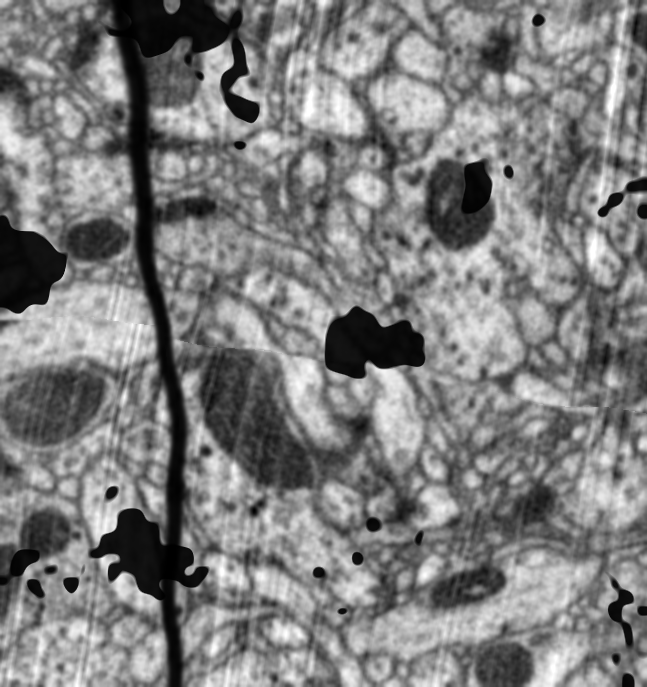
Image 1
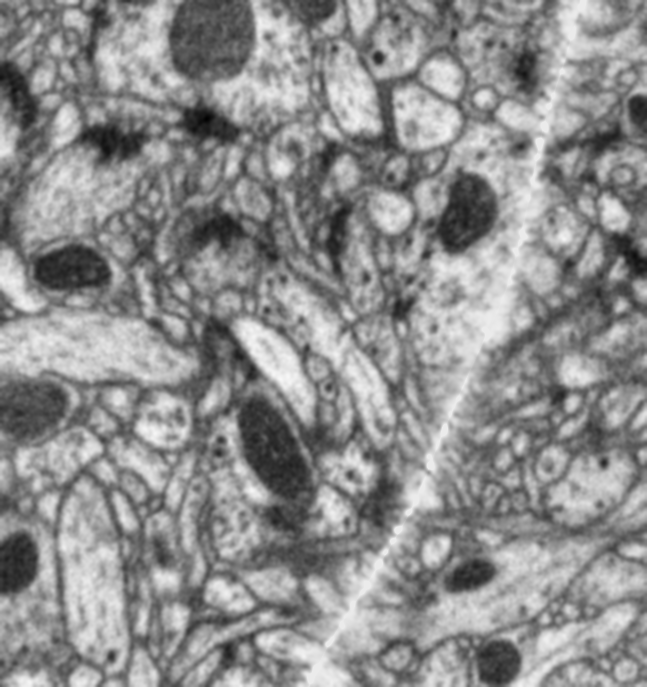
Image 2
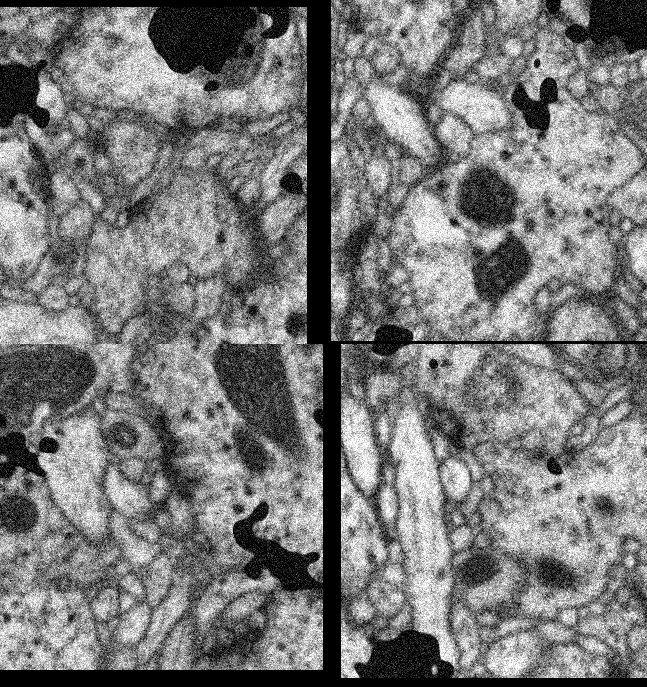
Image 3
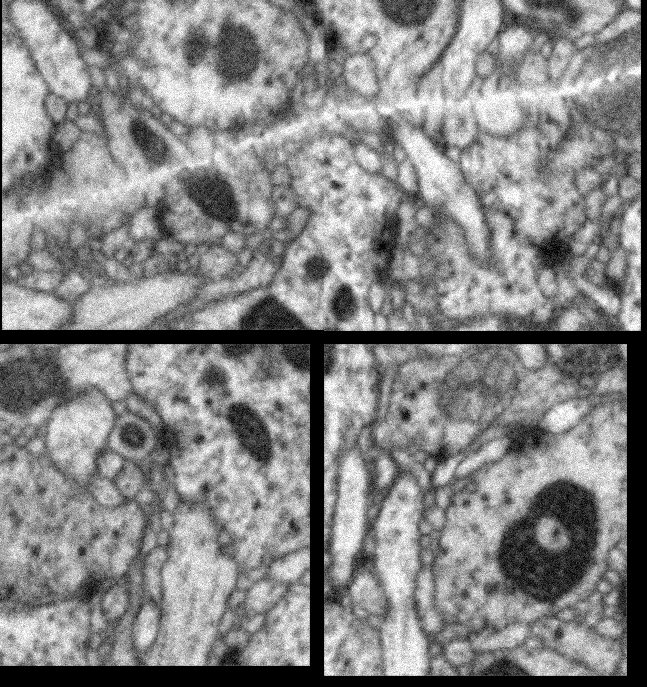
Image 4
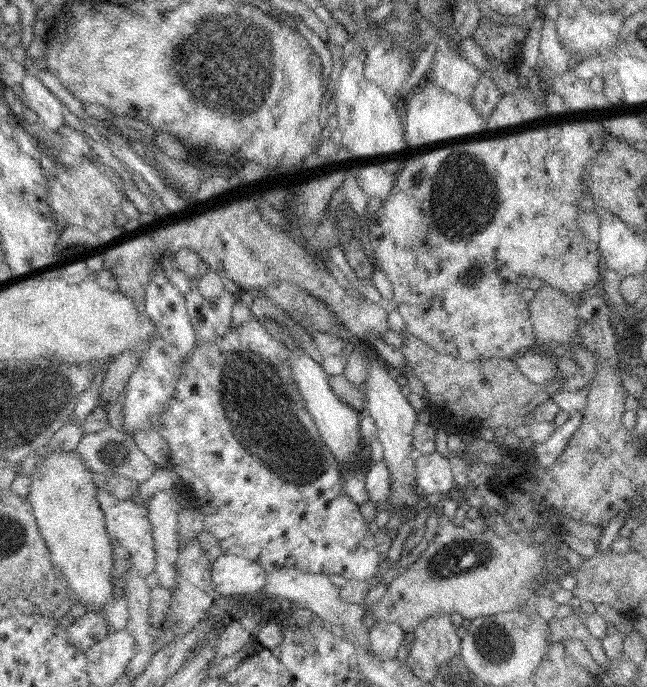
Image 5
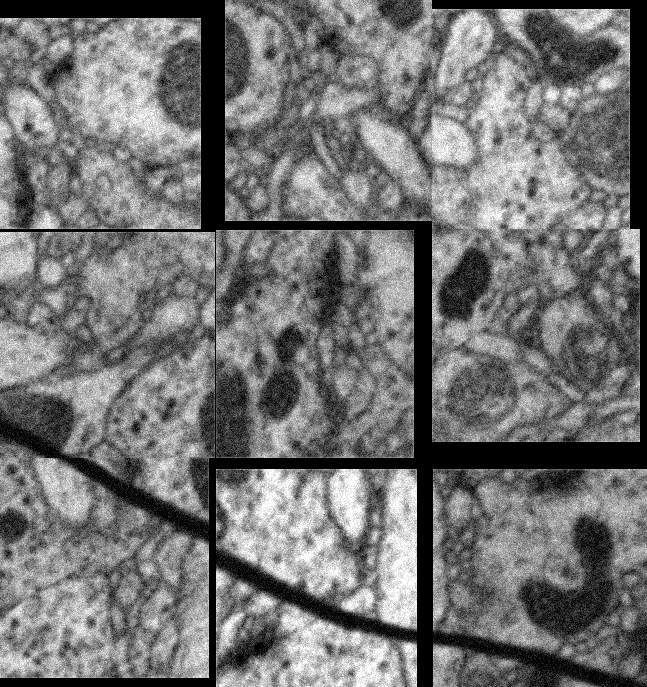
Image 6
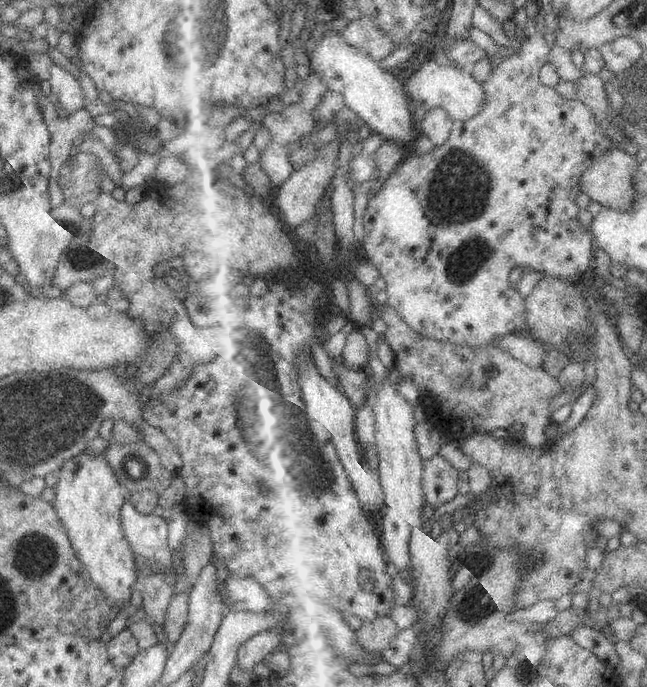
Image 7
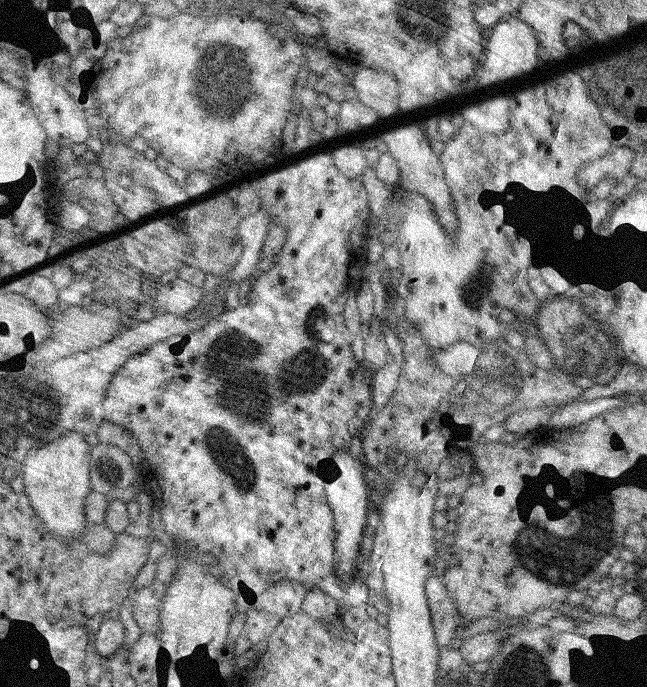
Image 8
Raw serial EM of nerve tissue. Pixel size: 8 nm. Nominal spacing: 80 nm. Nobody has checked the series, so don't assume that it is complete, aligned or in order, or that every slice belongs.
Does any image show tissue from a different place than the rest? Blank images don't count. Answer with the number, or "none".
none

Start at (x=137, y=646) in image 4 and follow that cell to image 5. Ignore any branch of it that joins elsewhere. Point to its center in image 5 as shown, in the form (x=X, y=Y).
(x=107, y=660)

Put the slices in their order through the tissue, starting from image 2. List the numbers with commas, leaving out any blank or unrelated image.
2, 1, 5, 7, 3, 6, 8, 4

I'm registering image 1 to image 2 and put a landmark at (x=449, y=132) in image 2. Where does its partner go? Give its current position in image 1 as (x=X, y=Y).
(x=429, y=117)

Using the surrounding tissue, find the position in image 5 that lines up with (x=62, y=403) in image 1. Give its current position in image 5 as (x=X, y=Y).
(x=17, y=405)

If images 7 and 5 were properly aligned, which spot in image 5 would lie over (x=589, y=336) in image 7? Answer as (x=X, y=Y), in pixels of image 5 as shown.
(x=590, y=352)

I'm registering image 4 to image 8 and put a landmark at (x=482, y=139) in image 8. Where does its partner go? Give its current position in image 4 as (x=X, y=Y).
(x=492, y=137)

